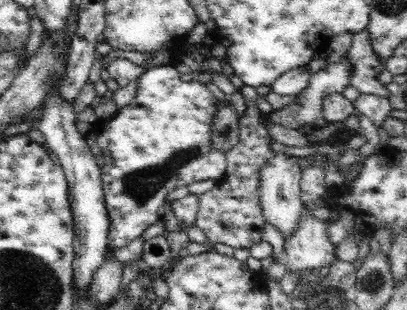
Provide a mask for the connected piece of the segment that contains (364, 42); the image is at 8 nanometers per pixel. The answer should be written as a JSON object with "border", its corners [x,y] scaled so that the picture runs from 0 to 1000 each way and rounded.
{"border":[[[882,100],[867,113],[865,145],[838,190],[850,187],[865,200],[860,274],[872,281],[885,303],[924,303],[934,313],[956,313],[948,277],[929,258],[943,216],[909,148],[909,103]]]}

